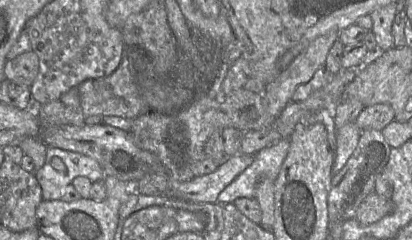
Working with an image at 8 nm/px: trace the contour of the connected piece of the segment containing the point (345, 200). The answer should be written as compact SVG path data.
M365 130L361 132L358 145L348 159L345 166L332 177L331 188L328 194L329 224L343 223L355 219L357 210L362 201L372 192L375 192L375 182L389 162L392 147L388 144L379 130Z

